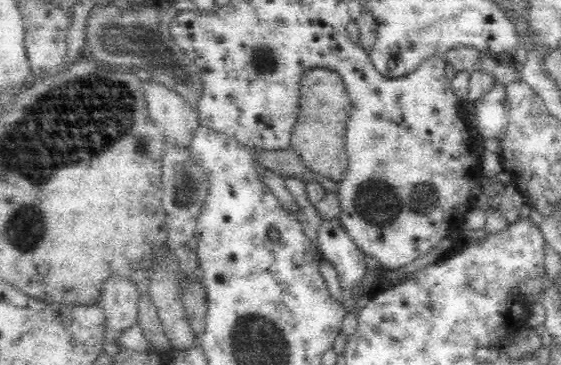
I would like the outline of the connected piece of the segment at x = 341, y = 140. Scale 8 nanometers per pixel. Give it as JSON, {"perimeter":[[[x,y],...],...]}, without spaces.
{"perimeter":[[[315,67],[305,70],[300,75],[299,111],[295,125],[292,127],[291,149],[301,156],[309,168],[336,182],[340,182],[349,169],[348,151],[346,150],[346,123],[351,106],[351,98],[345,87],[344,79],[336,71]]]}

